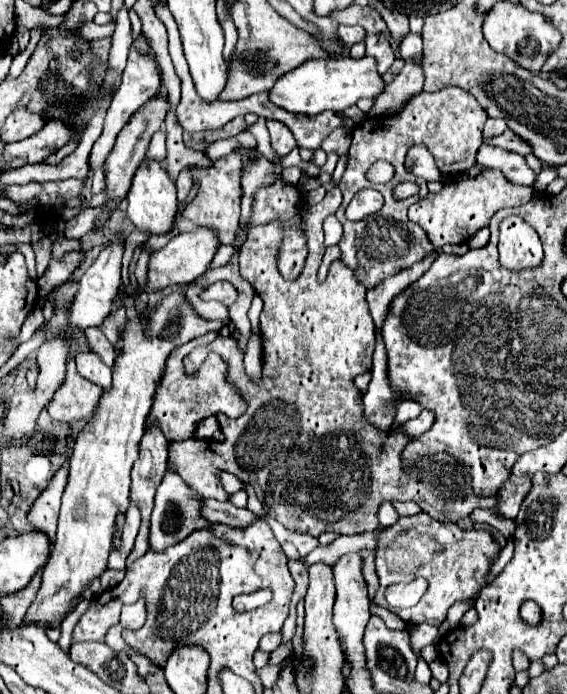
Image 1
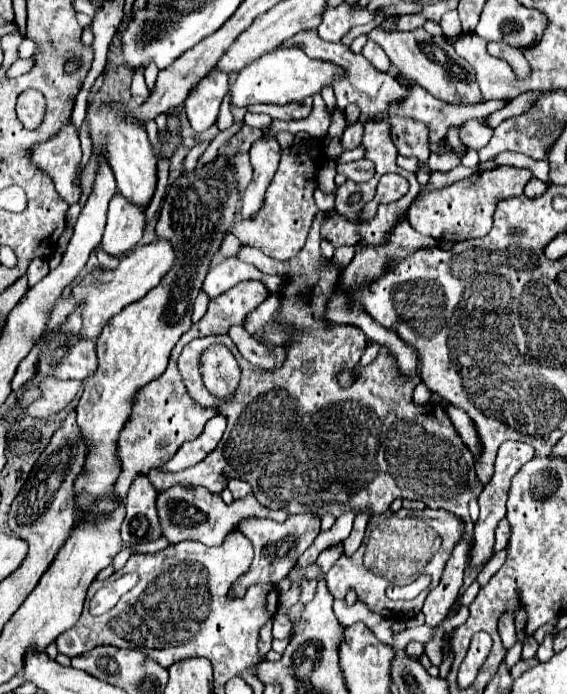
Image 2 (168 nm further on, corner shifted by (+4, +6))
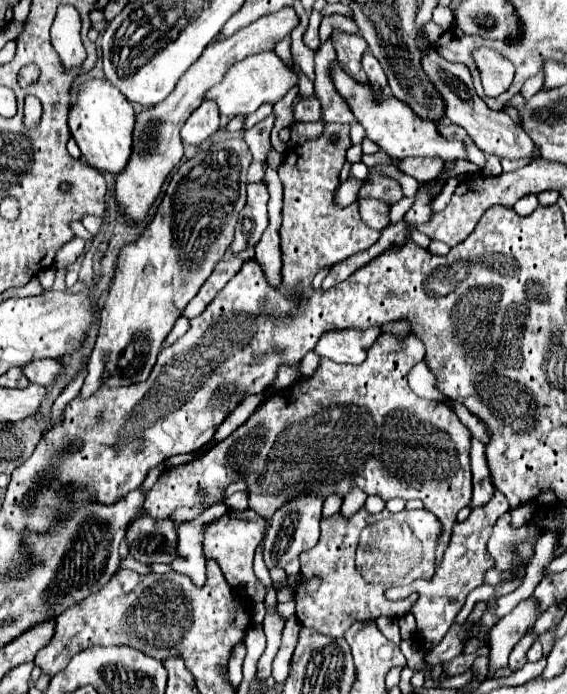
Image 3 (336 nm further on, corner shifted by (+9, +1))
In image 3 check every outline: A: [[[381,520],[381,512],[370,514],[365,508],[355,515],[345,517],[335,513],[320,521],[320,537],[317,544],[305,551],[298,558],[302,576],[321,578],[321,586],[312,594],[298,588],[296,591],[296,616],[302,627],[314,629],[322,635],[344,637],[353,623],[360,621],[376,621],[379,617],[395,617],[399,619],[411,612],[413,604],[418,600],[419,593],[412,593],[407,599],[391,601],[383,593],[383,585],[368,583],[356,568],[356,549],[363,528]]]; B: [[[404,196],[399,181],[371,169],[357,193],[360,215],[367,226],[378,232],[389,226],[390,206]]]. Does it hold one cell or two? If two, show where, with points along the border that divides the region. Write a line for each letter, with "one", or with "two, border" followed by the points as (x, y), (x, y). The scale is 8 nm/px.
A: one
B: two, border (360, 201), (367, 197), (373, 197), (383, 200), (389, 206)

